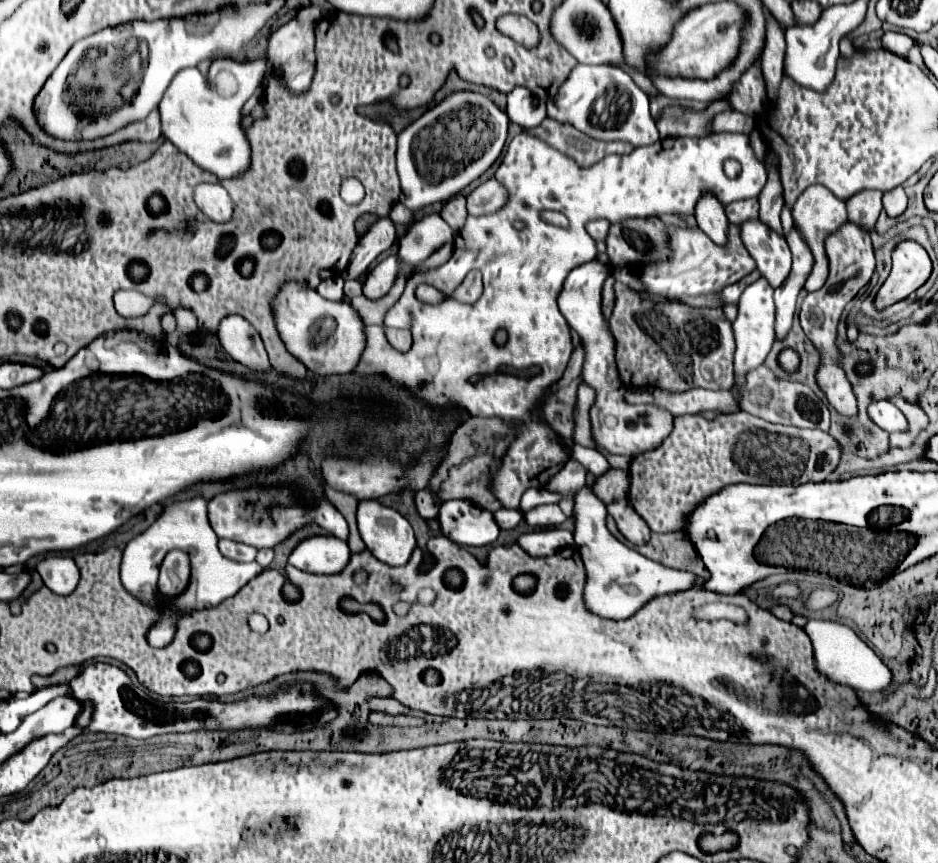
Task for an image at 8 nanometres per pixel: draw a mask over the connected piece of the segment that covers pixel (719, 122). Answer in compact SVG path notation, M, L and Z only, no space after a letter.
M735 110L719 114L713 122L715 132L743 132L743 134L749 134L753 128L755 128L755 120L751 116L735 112Z

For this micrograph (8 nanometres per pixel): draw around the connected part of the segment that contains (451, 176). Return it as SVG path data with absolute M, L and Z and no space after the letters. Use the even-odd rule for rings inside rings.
M453 92L447 98L443 98L439 104L429 108L423 116L419 116L415 122L411 122L399 136L397 136L397 172L401 180L401 202L409 210L421 210L427 204L443 202L459 194L465 186L469 186L473 180L477 180L501 154L505 138L507 138L507 124L509 118L503 110L495 106L491 98L479 92ZM437 126L445 126L445 134L427 134L433 132Z

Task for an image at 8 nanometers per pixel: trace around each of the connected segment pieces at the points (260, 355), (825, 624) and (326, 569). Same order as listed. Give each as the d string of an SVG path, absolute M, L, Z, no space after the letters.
M239 314L225 316L219 322L217 336L221 340L221 346L231 358L239 360L241 364L247 364L253 370L269 370L267 352L263 348L261 336Z
M809 620L805 632L809 634L813 644L817 672L823 674L827 680L871 694L887 692L893 686L893 672L847 624L837 620Z
M333 536L303 538L293 550L293 566L311 574L335 574L349 562L349 546Z

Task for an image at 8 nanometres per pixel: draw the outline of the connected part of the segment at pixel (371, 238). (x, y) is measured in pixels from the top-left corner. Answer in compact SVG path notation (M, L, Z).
M379 218L363 236L359 236L359 242L353 248L353 254L351 254L345 274L349 278L361 278L367 272L367 268L371 266L371 262L381 252L389 250L395 240L397 240L397 232L395 232L393 220Z

